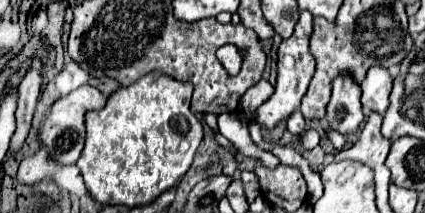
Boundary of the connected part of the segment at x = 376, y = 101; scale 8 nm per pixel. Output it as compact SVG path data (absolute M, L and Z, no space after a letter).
M382 67L368 69L366 79L360 83L362 87L362 107L366 111L376 111L380 115L386 113L390 101L390 89L392 89L392 77Z

